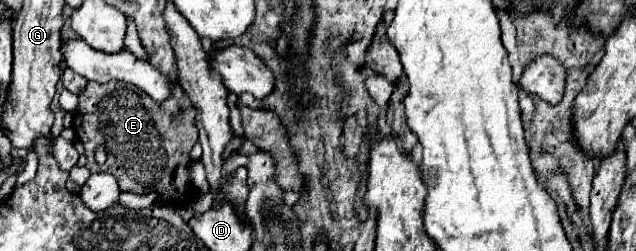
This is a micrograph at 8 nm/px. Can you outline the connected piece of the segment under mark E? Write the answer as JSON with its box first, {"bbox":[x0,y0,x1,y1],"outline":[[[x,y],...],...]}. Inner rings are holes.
{"bbox":[75,82,197,206],"outline":[[[89,82],[87,90],[79,94],[75,134],[85,146],[87,168],[93,174],[113,174],[123,192],[155,192],[159,202],[171,202],[175,206],[185,206],[195,200],[189,174],[189,152],[197,142],[195,106],[191,106],[191,100],[181,86],[173,90],[169,100],[155,102],[151,96],[125,82]],[[97,146],[105,146],[109,154],[103,166],[93,160]]]}

